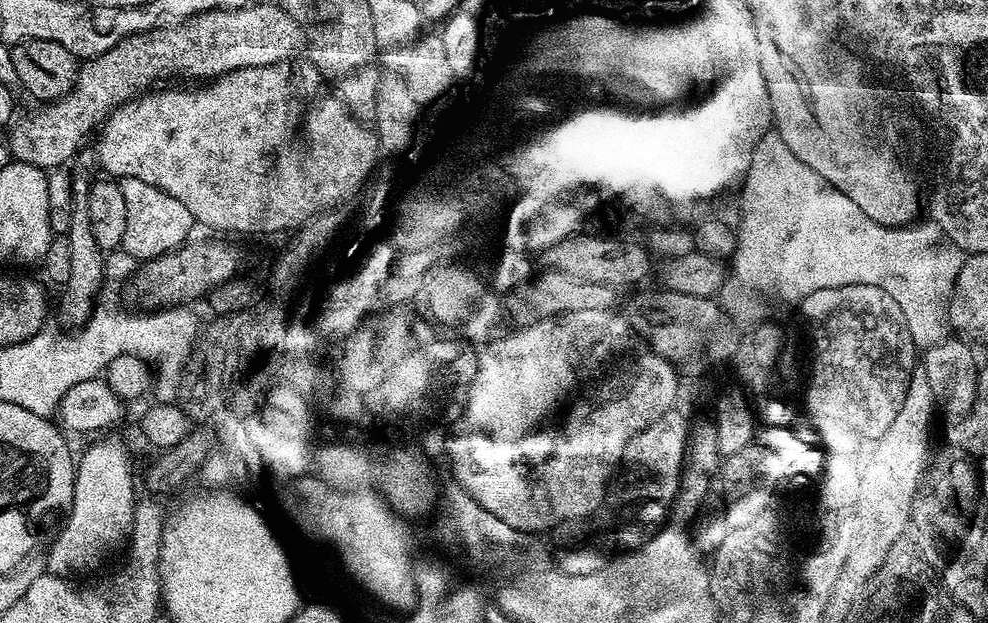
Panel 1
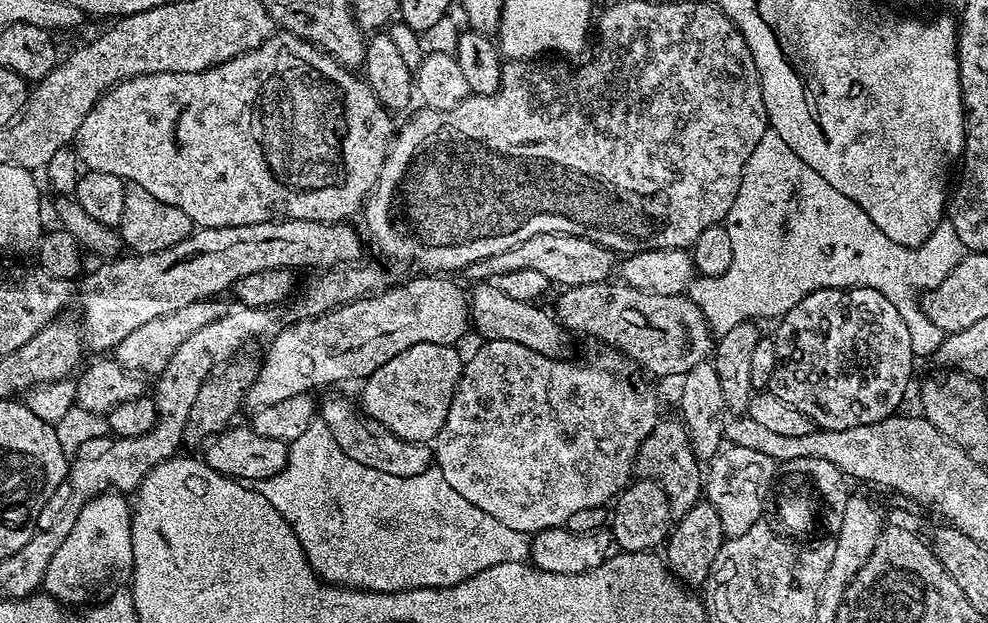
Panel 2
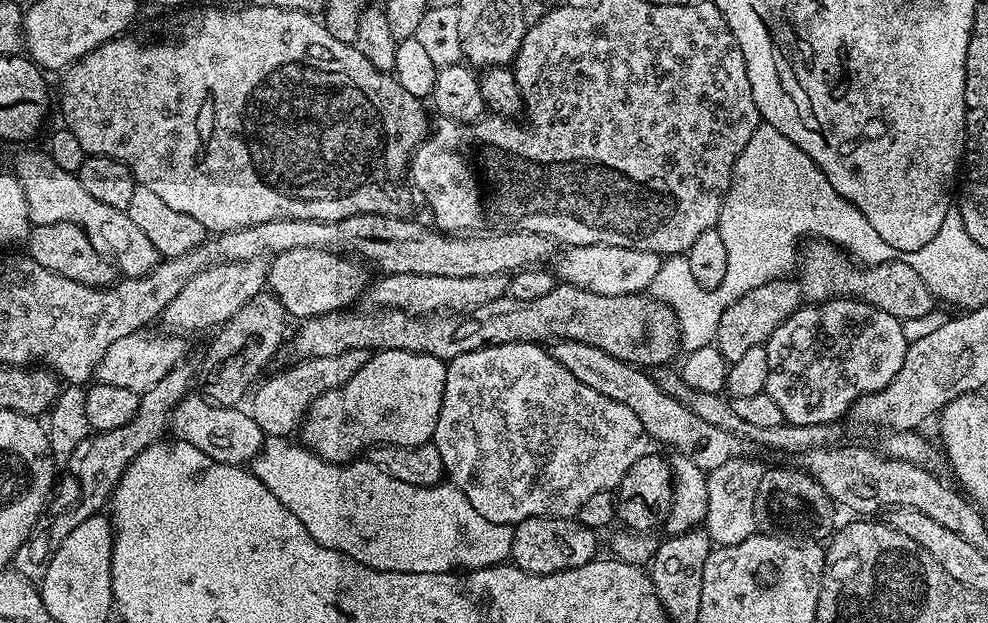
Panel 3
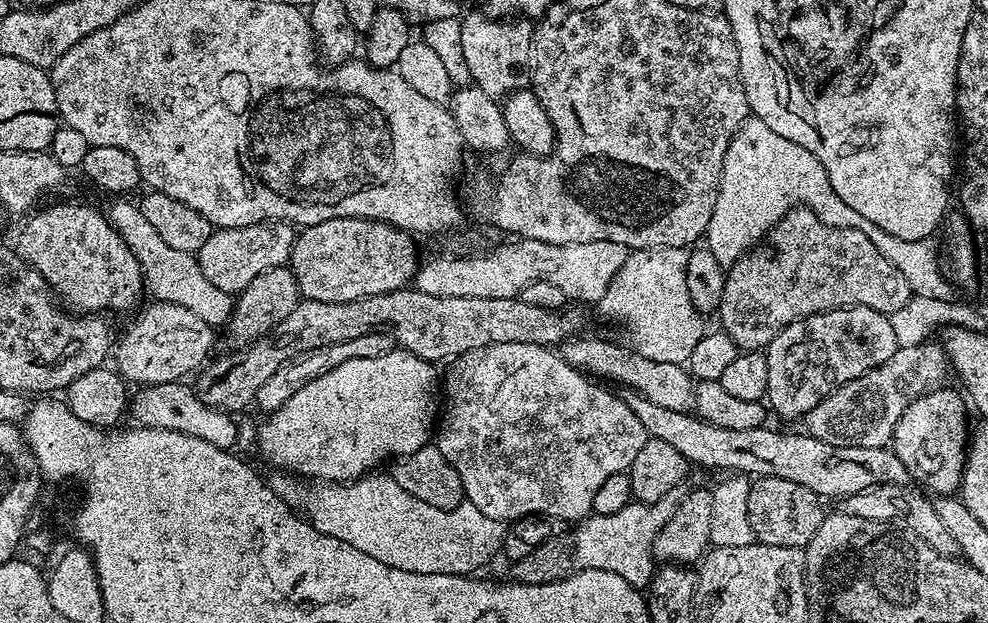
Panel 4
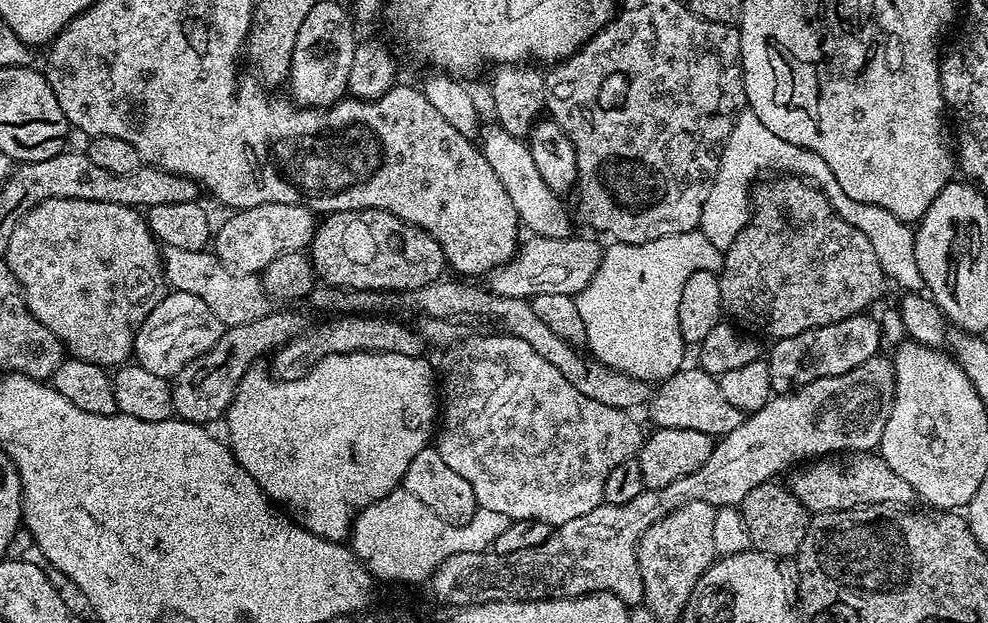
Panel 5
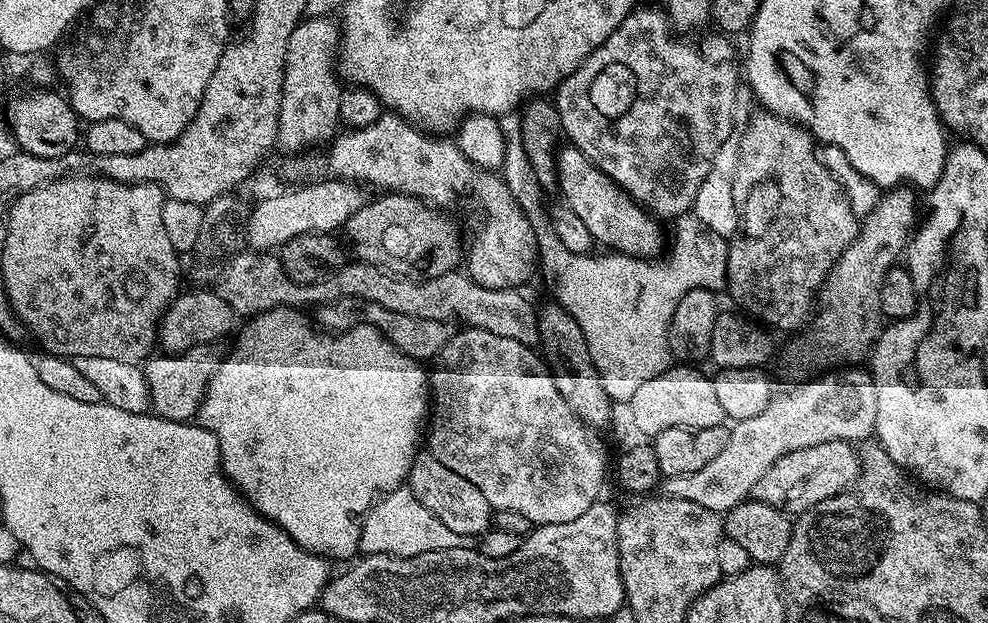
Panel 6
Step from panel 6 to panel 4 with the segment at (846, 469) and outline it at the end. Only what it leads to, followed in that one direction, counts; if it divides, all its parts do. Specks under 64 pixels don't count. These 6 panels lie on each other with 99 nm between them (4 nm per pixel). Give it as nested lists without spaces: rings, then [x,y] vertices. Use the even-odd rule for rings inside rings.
[[[879,484],[853,496],[843,497],[839,501],[838,508],[848,516],[866,518],[870,522],[882,522],[883,524],[902,522],[905,529],[912,531],[919,540],[924,540],[926,546],[938,550],[938,554],[953,558],[959,557],[958,542],[954,542],[954,537],[947,532],[942,518],[938,518],[938,510],[934,510],[932,500],[923,491],[911,492],[910,489],[911,487],[903,484]]]

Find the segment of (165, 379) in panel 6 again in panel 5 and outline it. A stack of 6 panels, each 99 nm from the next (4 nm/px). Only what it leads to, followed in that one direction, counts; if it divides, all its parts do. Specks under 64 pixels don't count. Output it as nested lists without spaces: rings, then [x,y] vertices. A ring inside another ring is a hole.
[[[273,310],[270,314],[242,326],[225,328],[222,338],[214,342],[210,351],[194,358],[194,362],[186,362],[179,374],[171,377],[173,413],[191,424],[212,426],[219,416],[221,419],[227,413],[242,378],[249,368],[259,361],[256,359],[264,355],[267,357],[273,350],[290,343],[295,336],[305,331],[305,328],[302,313],[280,310]]]

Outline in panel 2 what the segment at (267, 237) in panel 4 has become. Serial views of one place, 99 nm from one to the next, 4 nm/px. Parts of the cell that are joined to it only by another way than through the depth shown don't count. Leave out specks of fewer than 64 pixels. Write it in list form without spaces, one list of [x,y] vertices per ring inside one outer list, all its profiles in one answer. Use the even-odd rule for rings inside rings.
[[[223,299],[195,300],[190,302],[190,306],[182,306],[182,310],[174,310],[174,314],[162,314],[162,318],[154,318],[138,326],[138,330],[132,331],[127,338],[122,338],[122,342],[118,342],[114,349],[114,359],[130,372],[159,374],[166,362],[174,358],[174,350],[178,350],[186,338],[191,338],[197,330],[202,330],[202,326],[210,326],[210,322],[224,316],[226,305],[220,300]]]

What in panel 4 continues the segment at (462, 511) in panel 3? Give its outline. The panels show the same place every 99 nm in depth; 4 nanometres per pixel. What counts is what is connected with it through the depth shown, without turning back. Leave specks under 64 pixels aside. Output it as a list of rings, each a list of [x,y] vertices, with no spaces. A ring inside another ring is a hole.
[[[276,470],[267,477],[270,490],[278,494],[280,500],[288,503],[288,507],[299,509],[308,523],[313,524],[322,534],[330,534],[334,538],[342,538],[342,542],[350,542],[357,550],[370,554],[370,558],[378,558],[378,562],[386,562],[386,566],[394,566],[398,570],[406,570],[414,574],[454,574],[467,576],[476,574],[483,564],[491,562],[503,549],[505,525],[494,518],[486,518],[478,506],[463,502],[456,509],[439,509],[427,502],[419,501],[412,494],[398,486],[391,474],[376,476],[369,474],[348,483],[344,482],[302,482],[301,477],[285,474]]]

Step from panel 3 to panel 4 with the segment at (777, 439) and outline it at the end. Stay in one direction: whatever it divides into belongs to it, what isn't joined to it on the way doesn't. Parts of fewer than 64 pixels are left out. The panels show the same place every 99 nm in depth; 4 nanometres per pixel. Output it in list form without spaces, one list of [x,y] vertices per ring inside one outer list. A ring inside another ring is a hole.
[[[582,334],[569,337],[558,345],[559,356],[572,368],[609,385],[621,384],[624,390],[637,392],[642,398],[658,406],[666,406],[666,410],[689,412],[695,409],[696,384],[685,365],[654,362],[652,358],[642,358],[642,354],[633,352],[631,347],[623,343],[620,345],[612,340],[599,340],[596,336],[586,338],[587,336]]]

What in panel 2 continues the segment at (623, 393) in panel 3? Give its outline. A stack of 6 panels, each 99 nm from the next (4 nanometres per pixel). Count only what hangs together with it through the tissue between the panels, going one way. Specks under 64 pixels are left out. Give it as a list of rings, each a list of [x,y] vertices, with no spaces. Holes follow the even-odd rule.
[[[480,282],[473,288],[476,289],[468,296],[470,324],[473,329],[477,328],[484,335],[485,341],[518,342],[518,346],[526,346],[555,360],[566,360],[573,355],[573,337],[549,309],[547,312],[546,309],[539,308],[541,305],[536,302],[517,302],[515,298],[502,294],[502,290],[498,290],[494,282]]]

